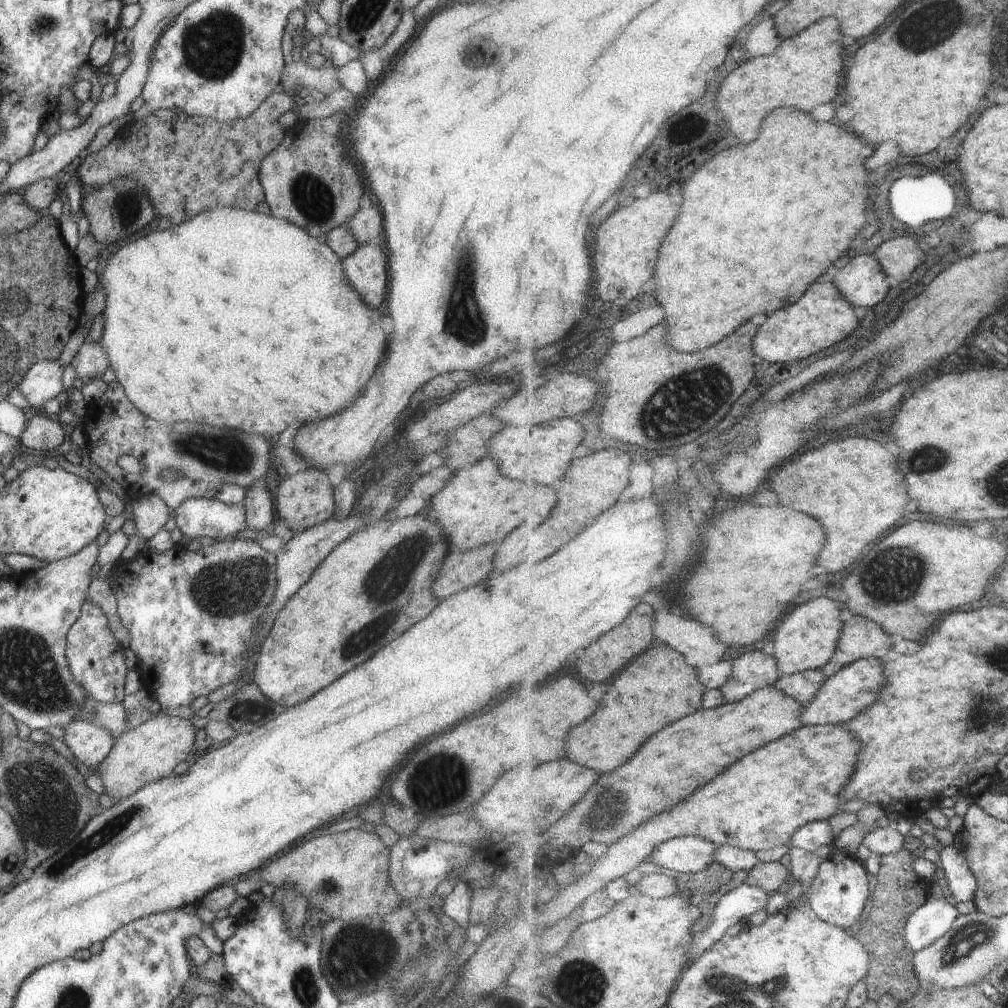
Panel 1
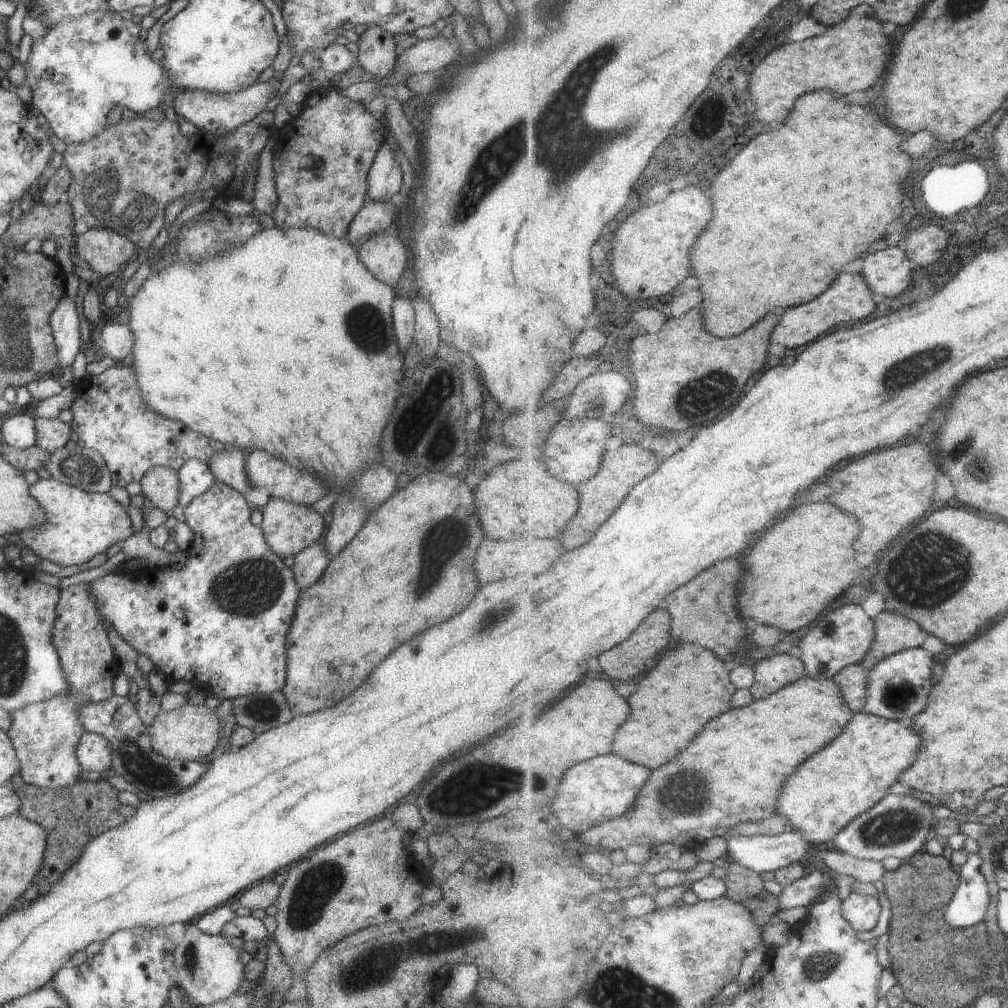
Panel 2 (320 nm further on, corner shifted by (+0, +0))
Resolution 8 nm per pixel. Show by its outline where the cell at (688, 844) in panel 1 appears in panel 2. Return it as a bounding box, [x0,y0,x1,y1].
[727,831,813,872]

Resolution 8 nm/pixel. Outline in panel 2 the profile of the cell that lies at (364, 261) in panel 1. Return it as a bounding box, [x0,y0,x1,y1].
[356,232,409,288]

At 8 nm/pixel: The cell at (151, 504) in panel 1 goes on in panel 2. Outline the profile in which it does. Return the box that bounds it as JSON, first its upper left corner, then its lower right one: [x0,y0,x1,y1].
[138,465,178,514]

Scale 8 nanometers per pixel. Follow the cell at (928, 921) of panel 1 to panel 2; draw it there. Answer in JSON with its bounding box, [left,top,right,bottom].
[944,852,991,928]

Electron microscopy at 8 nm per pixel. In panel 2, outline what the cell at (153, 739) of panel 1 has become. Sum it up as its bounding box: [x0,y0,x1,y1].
[148,702,219,761]

